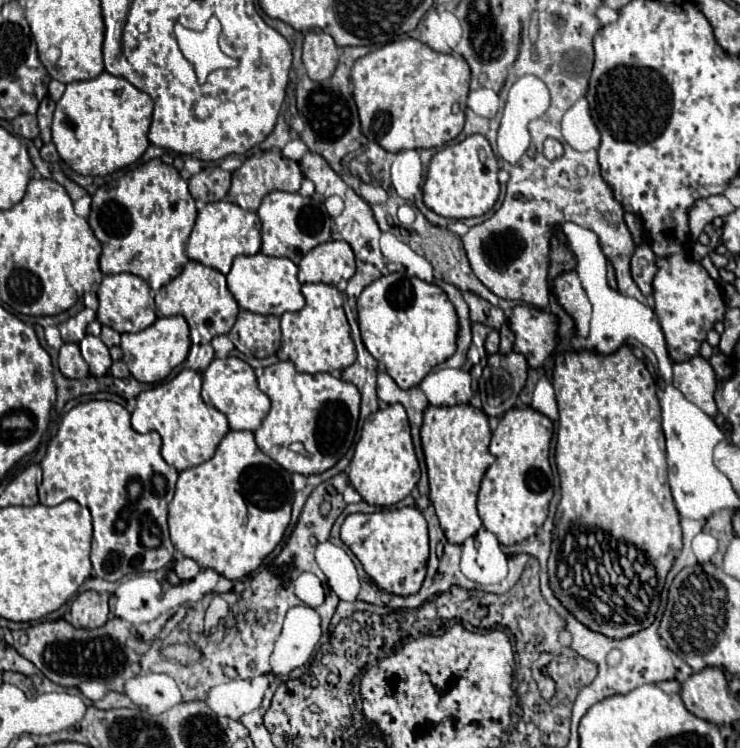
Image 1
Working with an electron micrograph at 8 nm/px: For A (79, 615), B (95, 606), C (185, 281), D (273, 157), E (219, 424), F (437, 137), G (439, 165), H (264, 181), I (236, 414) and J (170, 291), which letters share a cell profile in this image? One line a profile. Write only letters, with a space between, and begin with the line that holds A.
A B
C J
D H
E
F
G
I

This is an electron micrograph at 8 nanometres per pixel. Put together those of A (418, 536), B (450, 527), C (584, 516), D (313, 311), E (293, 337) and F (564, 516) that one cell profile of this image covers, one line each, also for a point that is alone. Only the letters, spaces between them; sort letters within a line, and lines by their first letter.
A
B
C F
D E

